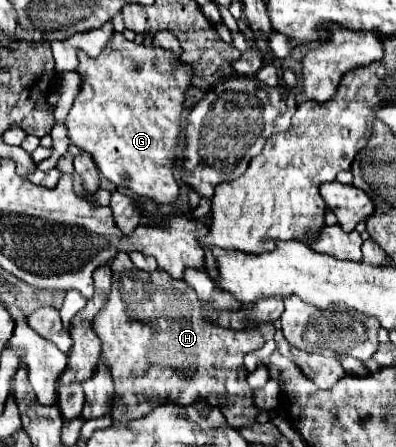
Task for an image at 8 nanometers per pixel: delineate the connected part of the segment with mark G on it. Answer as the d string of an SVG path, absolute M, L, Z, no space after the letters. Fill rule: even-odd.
M116 33L96 59L90 59L84 53L78 53L78 59L80 65L76 67L76 71L84 75L84 81L66 117L70 141L78 149L90 153L96 159L100 173L114 185L128 189L134 197L152 199L156 207L174 205L180 195L180 183L174 177L174 155L180 137L180 119L186 111L184 97L194 77L192 67L176 59L170 51L136 45L128 41L122 33Z

